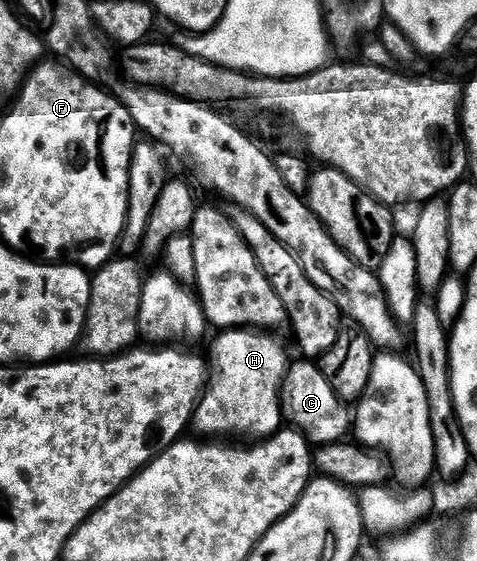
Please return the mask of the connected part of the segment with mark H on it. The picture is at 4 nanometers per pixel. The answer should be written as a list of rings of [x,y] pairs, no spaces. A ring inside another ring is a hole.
[[[222,330],[219,331],[217,335],[218,337],[215,338],[214,345],[210,348],[210,356],[208,355],[208,379],[206,381],[206,387],[192,417],[193,431],[203,432],[203,434],[206,435],[203,437],[206,438],[222,438],[218,436],[260,436],[256,438],[269,438],[273,436],[284,424],[282,401],[280,397],[282,395],[282,379],[286,377],[286,369],[288,367],[288,359],[286,360],[285,350],[272,339],[266,337],[269,335],[261,334],[256,330]]]

